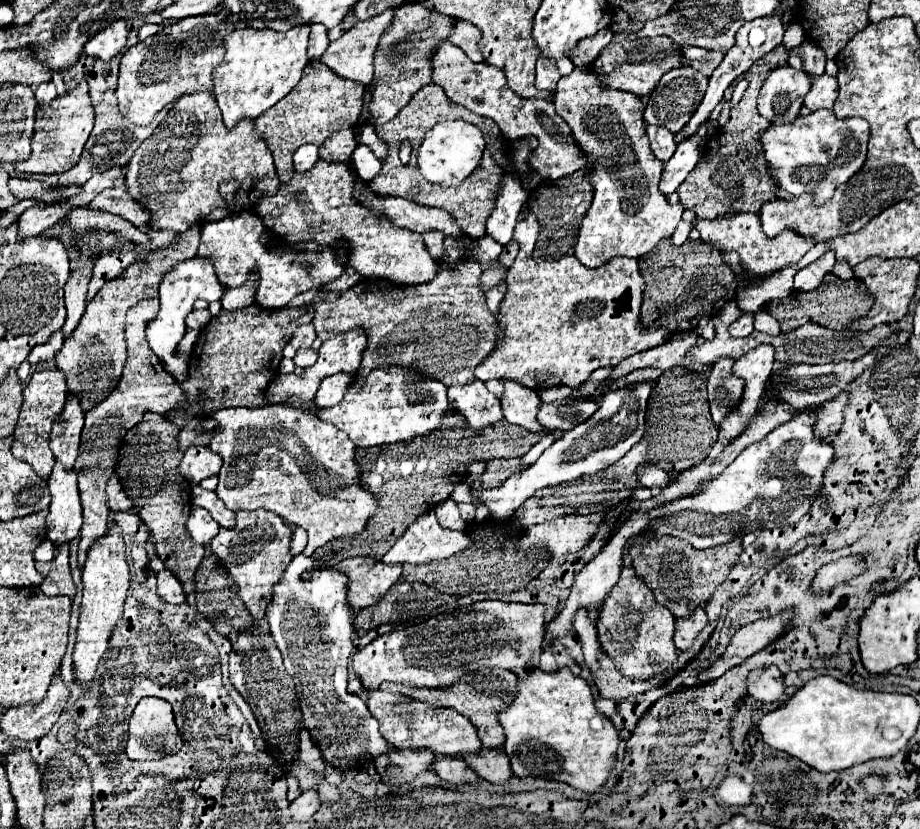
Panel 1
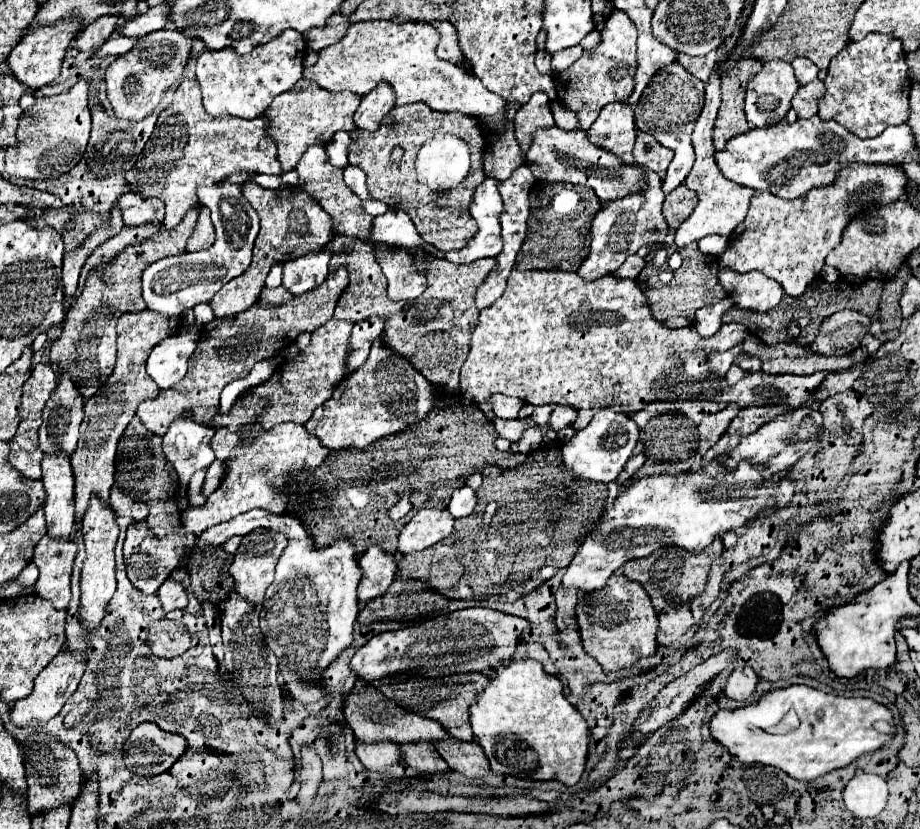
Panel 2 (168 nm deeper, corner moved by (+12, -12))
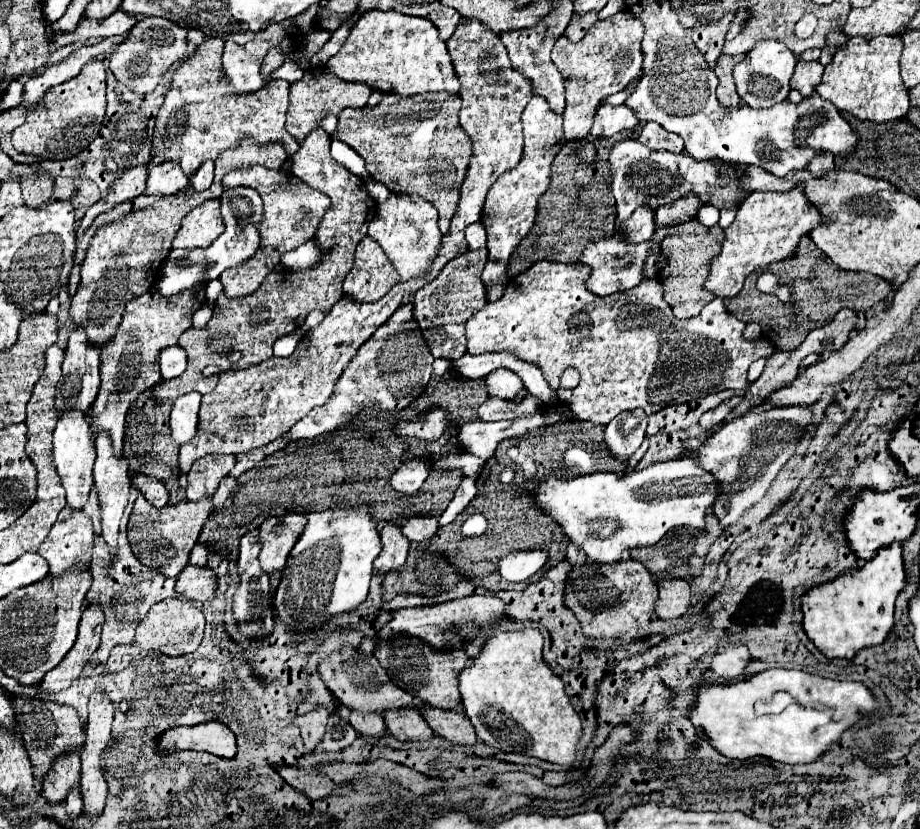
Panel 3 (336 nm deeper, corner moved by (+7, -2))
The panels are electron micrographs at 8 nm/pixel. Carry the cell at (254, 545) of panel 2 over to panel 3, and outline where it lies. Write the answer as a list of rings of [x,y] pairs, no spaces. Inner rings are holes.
[[[289,513],[281,517],[269,517],[259,527],[261,531],[261,543],[263,549],[259,553],[261,567],[267,575],[281,571],[285,567],[285,561],[301,537],[305,529],[307,517],[303,513]]]

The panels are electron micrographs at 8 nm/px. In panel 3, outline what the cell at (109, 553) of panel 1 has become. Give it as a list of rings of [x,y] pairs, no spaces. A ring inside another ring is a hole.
[[[99,431],[95,433],[95,443],[97,443],[97,461],[93,467],[95,473],[95,485],[99,489],[99,503],[101,503],[101,527],[103,527],[103,539],[107,541],[109,547],[117,547],[117,533],[119,533],[119,521],[123,515],[123,509],[127,505],[129,489],[131,489],[131,479],[129,479],[129,461],[123,455],[117,455],[113,451],[109,433]]]

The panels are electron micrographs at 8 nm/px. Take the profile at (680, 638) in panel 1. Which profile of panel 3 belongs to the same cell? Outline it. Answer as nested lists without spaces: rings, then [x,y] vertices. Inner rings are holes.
[[[671,575],[655,577],[659,587],[659,599],[655,603],[655,613],[663,621],[675,621],[689,609],[689,583]]]

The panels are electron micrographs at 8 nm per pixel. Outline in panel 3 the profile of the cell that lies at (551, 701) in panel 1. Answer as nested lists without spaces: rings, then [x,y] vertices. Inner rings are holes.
[[[539,629],[491,631],[481,653],[457,673],[457,679],[463,711],[481,741],[557,765],[571,765],[575,761],[581,719],[565,697],[561,677],[543,661],[543,637]]]

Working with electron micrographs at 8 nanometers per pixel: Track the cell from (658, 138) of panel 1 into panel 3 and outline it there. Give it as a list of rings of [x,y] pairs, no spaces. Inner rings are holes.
[[[653,121],[643,125],[637,139],[649,149],[665,149],[665,151],[671,151],[671,153],[683,151],[683,139],[677,133],[665,131],[659,123],[653,123]]]

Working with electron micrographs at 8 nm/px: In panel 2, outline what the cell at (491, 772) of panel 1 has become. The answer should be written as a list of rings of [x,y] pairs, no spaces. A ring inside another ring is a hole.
[[[448,739],[448,743],[440,743],[436,751],[450,765],[450,769],[462,773],[464,777],[484,777],[490,771],[486,753],[474,741],[466,743],[458,739]]]

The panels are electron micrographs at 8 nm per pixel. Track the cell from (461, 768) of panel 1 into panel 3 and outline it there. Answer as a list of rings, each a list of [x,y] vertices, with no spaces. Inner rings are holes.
[[[399,707],[383,711],[383,719],[387,731],[399,741],[429,741],[433,739],[433,731],[427,721],[415,707]]]

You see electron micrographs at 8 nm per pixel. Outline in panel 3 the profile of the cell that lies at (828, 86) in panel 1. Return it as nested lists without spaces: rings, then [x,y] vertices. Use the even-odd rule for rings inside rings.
[[[797,61],[795,73],[791,77],[791,89],[797,89],[801,95],[809,95],[823,77],[823,65],[819,61]]]

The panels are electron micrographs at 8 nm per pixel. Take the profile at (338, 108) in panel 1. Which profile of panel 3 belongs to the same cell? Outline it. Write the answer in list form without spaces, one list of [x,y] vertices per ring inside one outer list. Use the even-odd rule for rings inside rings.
[[[309,67],[304,70],[305,75],[301,81],[291,85],[291,93],[289,93],[289,111],[287,111],[287,131],[301,143],[305,139],[305,135],[309,131],[313,131],[317,125],[317,121],[325,115],[325,113],[333,113],[339,115],[345,107],[365,107],[369,95],[373,93],[373,89],[367,83],[349,83],[339,79],[337,75],[333,75],[329,69],[325,67]]]

